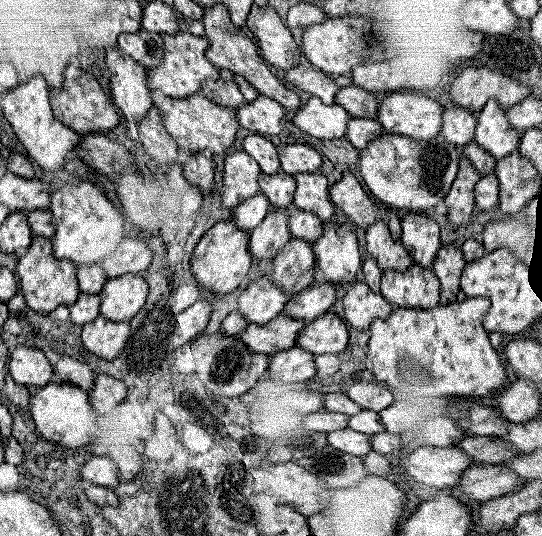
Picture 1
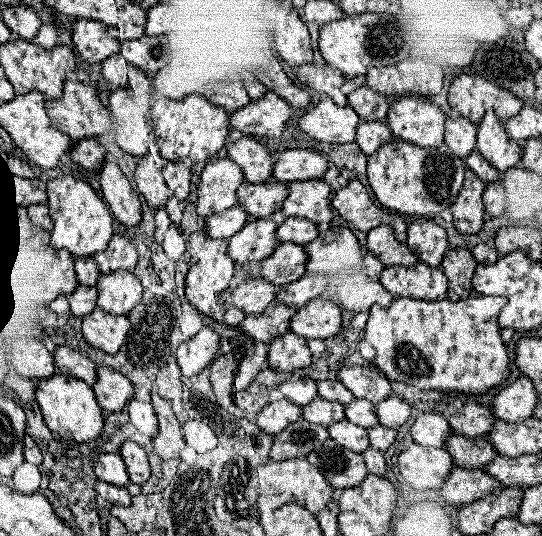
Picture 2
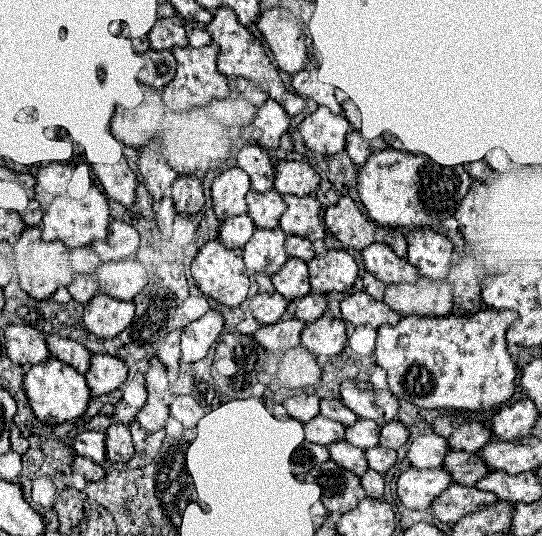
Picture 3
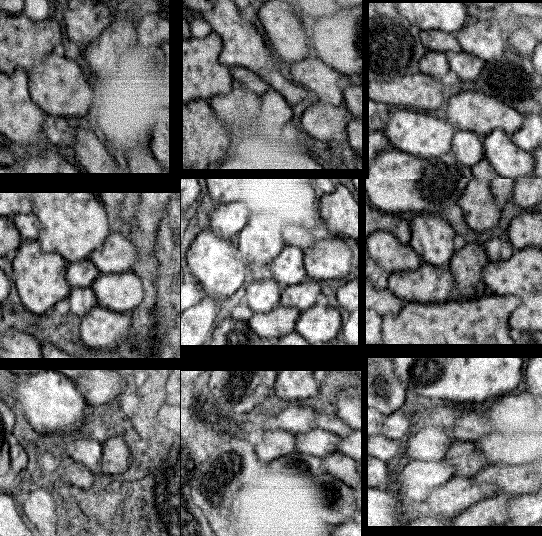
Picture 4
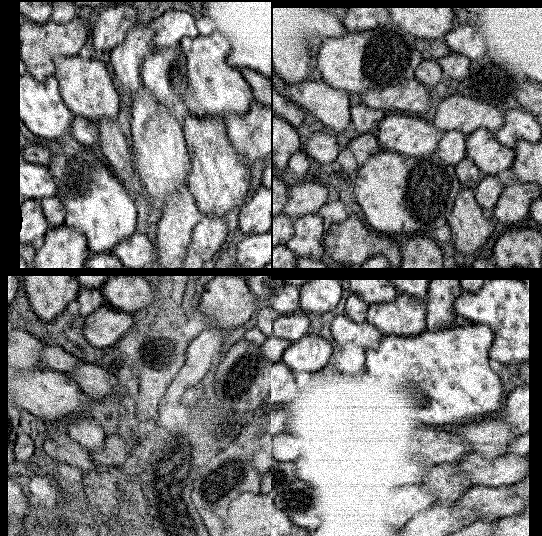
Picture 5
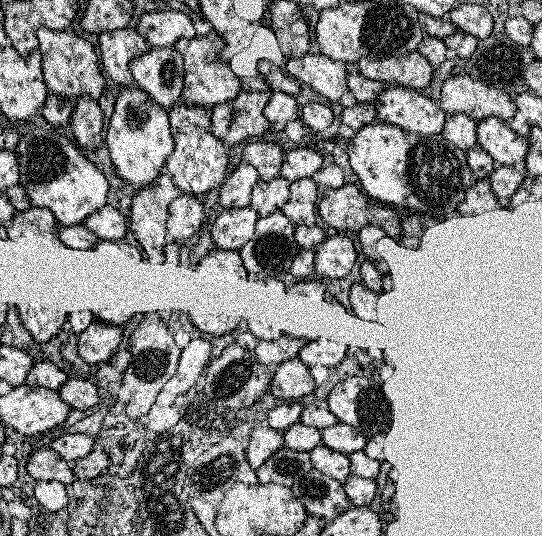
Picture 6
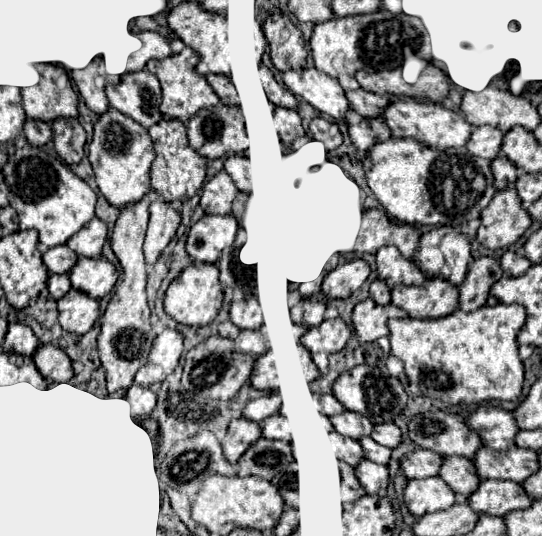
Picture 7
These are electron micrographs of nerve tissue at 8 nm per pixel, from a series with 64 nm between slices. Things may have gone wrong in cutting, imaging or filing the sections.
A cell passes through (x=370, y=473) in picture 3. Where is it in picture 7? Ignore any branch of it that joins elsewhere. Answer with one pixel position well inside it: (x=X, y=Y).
(x=374, y=479)

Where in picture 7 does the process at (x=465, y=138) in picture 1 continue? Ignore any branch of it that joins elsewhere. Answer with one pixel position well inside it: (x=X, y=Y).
(x=486, y=141)

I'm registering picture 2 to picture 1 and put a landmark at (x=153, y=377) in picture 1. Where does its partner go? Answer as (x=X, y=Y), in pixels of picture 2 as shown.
(x=160, y=373)

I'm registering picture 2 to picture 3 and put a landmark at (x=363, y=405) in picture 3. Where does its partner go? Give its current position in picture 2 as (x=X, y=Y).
(x=356, y=384)

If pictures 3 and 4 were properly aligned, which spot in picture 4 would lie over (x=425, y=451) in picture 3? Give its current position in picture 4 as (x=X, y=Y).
(x=431, y=441)

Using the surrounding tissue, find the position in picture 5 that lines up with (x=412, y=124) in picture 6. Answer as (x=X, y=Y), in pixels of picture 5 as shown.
(x=408, y=147)

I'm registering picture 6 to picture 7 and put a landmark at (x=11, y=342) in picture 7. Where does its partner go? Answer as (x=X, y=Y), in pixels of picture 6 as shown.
(x=33, y=375)

